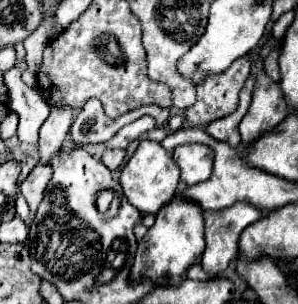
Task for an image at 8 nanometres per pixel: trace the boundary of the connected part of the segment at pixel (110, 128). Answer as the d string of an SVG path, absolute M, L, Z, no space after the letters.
M88 99L80 113L74 117L74 123L70 127L70 137L76 145L86 145L86 143L106 143L120 131L124 125L150 115L156 119L158 127L164 127L164 121L168 123L170 119L170 109L158 107L158 105L146 105L138 107L126 115L120 115L116 119L110 119L104 115L102 105L98 99Z

